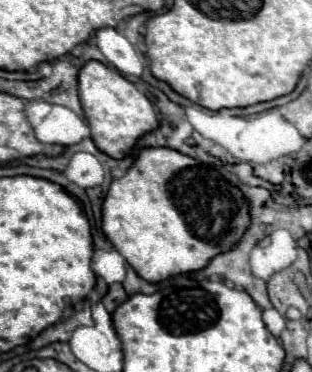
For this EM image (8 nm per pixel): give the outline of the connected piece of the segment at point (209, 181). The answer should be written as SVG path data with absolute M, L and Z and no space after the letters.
M169 147L141 149L135 165L111 183L103 201L103 233L135 273L149 283L161 283L169 277L207 267L213 257L231 251L243 239L249 225L251 207L237 185L227 181L215 167L203 165Z

